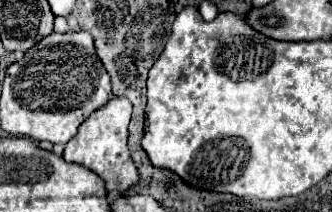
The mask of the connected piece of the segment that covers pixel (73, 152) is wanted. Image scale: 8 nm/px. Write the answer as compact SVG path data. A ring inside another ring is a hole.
M113 97L105 107L97 109L97 113L87 117L83 121L81 129L77 131L77 135L65 145L63 159L67 163L79 163L79 165L91 169L93 173L101 175L101 179L105 181L107 193L115 191L115 193L123 195L131 185L135 185L139 181L139 173L135 169L135 163L133 163L129 147L127 147L129 119L131 119L131 103L125 97Z

